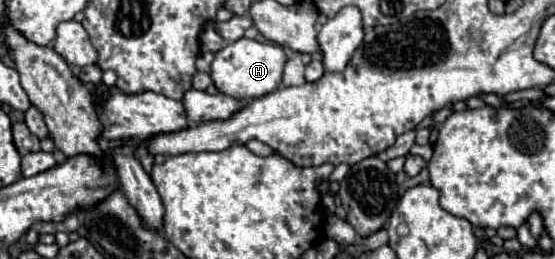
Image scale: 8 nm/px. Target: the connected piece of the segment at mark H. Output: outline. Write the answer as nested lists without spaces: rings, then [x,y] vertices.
[[[241,37],[239,41],[229,43],[219,53],[215,53],[215,61],[211,65],[211,79],[215,87],[225,95],[237,99],[259,99],[279,87],[285,61],[287,57],[283,53],[283,47]]]

